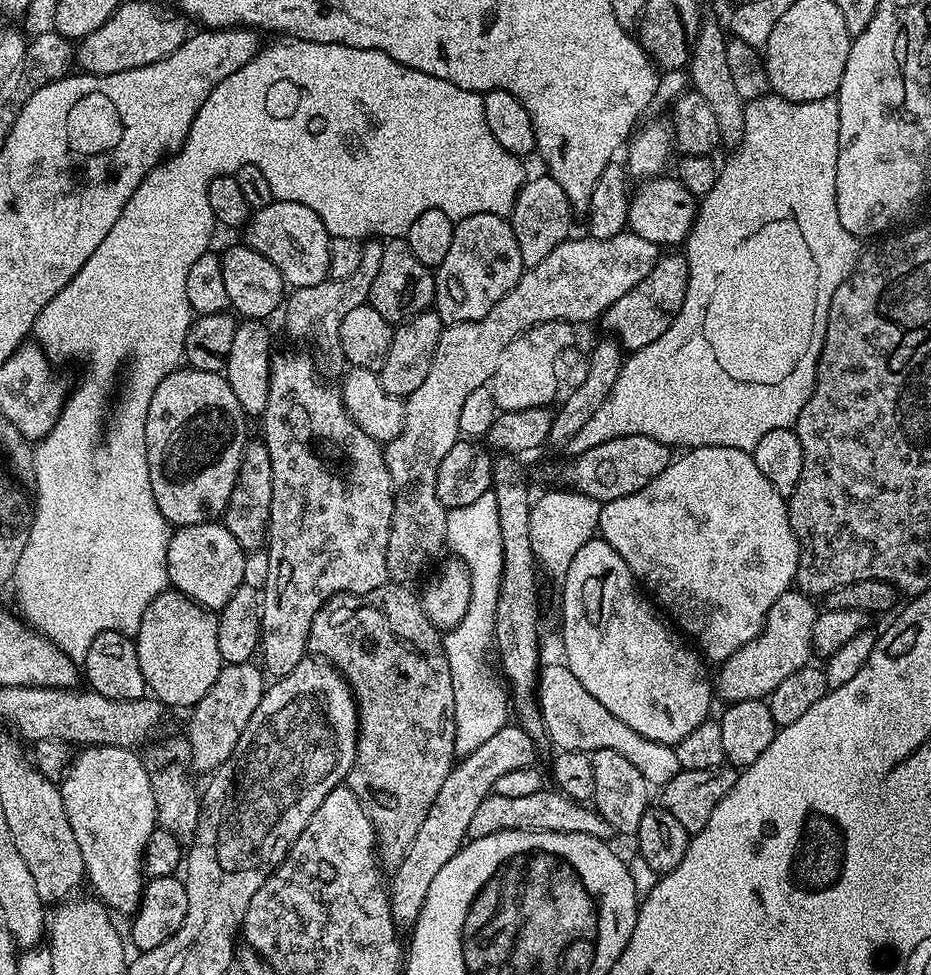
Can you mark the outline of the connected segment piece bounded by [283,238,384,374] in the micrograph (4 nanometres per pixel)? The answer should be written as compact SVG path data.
M369 239L362 250L362 263L354 274L350 274L350 278L329 278L318 282L318 286L302 286L287 293L286 307L283 309L284 328L294 339L305 340L309 344L307 347L310 349L311 358L316 369L322 374L340 374L345 371L346 361L342 354L342 338L338 338L338 330L342 328L342 318L346 318L346 314L350 314L354 306L369 303L372 283L378 274L378 265L382 262L383 249L384 244L379 239Z

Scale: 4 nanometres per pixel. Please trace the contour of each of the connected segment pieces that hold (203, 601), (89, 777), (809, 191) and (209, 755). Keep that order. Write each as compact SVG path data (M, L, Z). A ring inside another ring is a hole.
M222 522L176 528L168 537L166 562L169 585L209 610L224 608L226 602L230 602L230 594L245 583L244 571L248 568L248 560L234 534L230 534Z
M94 744L77 751L70 767L59 781L62 794L62 806L66 806L66 818L70 822L70 830L74 830L74 838L78 842L78 850L82 850L82 862L87 883L97 897L113 913L135 913L140 904L140 894L144 890L146 877L144 874L144 851L150 834L158 826L156 823L156 807L154 806L154 790L150 786L148 768L143 759L133 749Z
M765 94L756 100L749 100L744 105L745 130L739 148L717 171L714 190L699 201L696 210L696 221L686 243L683 255L688 258L688 285L686 298L682 302L682 310L670 322L666 334L650 346L642 346L631 353L621 363L618 382L614 382L614 390L598 406L594 418L574 434L570 441L573 453L579 454L598 446L602 442L610 442L610 438L623 436L653 436L658 442L669 446L681 444L681 449L705 448L706 446L730 446L743 452L751 452L770 434L770 430L792 428L795 425L802 406L810 398L816 385L816 363L824 345L826 322L830 310L830 298L834 298L834 290L846 282L846 278L854 270L856 259L860 257L862 244L857 237L851 236L838 222L838 202L836 201L836 163L838 162L838 122L840 121L840 102L835 95L816 101L792 103L775 94Z
M259 663L224 664L221 667L218 678L214 678L214 686L210 686L194 705L190 712L192 717L188 720L186 748L190 760L192 756L191 767L197 773L211 774L230 758L234 746L238 746L242 730L246 730L246 722L254 718L254 710L258 710L258 702L262 702L265 687L266 676Z

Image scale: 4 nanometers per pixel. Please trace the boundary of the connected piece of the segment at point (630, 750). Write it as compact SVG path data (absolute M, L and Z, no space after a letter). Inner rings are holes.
M545 663L540 669L540 709L544 725L548 731L548 739L557 749L566 752L593 753L598 750L614 750L622 754L638 769L638 774L646 778L649 785L662 786L670 778L674 778L682 769L678 762L678 754L675 747L662 742L654 742L650 738L642 738L638 730L630 730L626 722L614 718L578 678L569 670L567 663L560 664Z

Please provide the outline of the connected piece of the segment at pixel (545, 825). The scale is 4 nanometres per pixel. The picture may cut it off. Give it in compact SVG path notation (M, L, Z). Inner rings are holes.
M541 790L519 798L502 798L495 794L487 796L478 806L470 822L467 835L473 840L486 838L486 834L498 834L502 830L530 830L531 832L565 832L566 834L590 834L594 838L608 842L614 833L610 822L602 818L595 807L579 800L571 800L558 790Z

